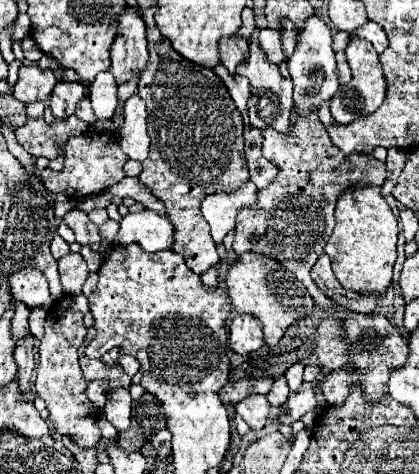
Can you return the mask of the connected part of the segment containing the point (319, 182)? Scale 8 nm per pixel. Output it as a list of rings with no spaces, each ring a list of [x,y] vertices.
[[[295,108],[291,112],[291,132],[287,132],[287,136],[273,128],[265,130],[263,156],[275,164],[279,172],[267,190],[257,192],[257,202],[253,206],[239,210],[235,222],[235,254],[261,252],[279,260],[279,264],[291,270],[295,278],[307,286],[313,300],[329,310],[333,304],[315,286],[309,270],[331,236],[333,210],[339,194],[353,184],[381,186],[385,180],[385,162],[371,154],[345,156],[331,144],[317,112],[311,112],[311,116],[299,116]]]

